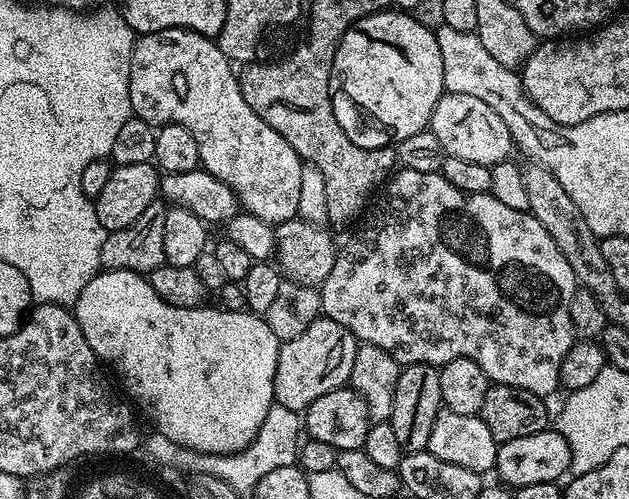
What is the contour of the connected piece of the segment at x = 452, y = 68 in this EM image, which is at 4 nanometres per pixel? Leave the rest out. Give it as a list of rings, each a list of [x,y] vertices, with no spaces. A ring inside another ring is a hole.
[[[441,26],[436,31],[440,45],[440,61],[444,61],[443,88],[452,93],[468,93],[468,97],[480,97],[484,105],[488,105],[508,125],[508,129],[524,129],[530,123],[530,115],[538,115],[538,123],[546,123],[546,127],[558,124],[548,117],[548,113],[540,110],[522,89],[522,81],[517,70],[500,65],[488,49],[478,40],[475,32],[460,33],[460,29]],[[514,115],[522,115],[522,125],[514,127]]]

